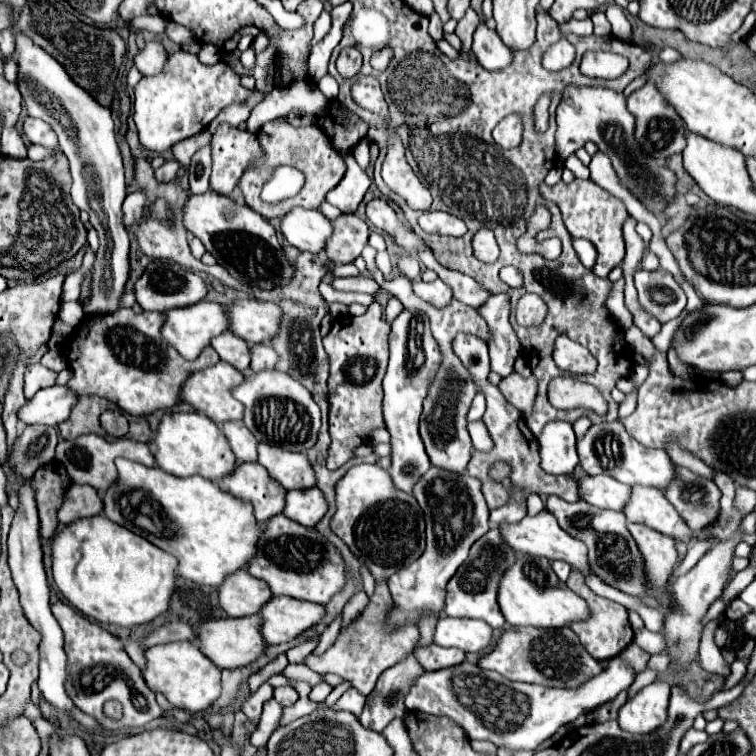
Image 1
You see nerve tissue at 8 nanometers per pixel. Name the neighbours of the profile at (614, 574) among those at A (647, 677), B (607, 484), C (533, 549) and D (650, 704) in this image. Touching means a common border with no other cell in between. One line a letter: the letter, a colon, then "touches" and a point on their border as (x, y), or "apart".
A: apart
B: touches (600, 507)
C: touches (572, 536)
D: apart

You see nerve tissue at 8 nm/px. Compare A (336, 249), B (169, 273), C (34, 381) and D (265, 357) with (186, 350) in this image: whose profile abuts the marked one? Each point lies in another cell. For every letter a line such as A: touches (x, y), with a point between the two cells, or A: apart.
A: apart
B: touches (184, 307)
C: apart
D: apart

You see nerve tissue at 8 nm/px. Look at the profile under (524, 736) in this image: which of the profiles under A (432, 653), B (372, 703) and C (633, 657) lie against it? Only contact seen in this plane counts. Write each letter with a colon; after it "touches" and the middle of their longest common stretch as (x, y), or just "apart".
A: touches (444, 668)
B: touches (410, 691)
C: touches (627, 663)

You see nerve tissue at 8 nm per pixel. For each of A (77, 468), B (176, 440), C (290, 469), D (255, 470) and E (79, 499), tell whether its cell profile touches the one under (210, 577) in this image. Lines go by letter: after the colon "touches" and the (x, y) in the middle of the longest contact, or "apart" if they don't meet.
A: touches (117, 469)
B: touches (187, 476)
C: apart
D: touches (241, 499)
E: touches (103, 503)

